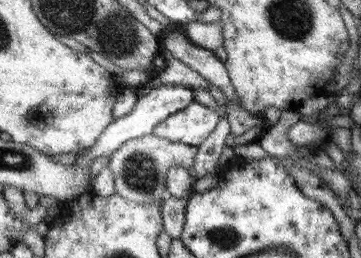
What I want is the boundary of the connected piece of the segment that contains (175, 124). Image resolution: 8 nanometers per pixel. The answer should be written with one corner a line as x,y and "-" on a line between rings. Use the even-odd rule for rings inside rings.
194,100
184,110
172,113
166,120
160,121
153,133
174,142
198,146
214,132
218,120
218,111
210,110

